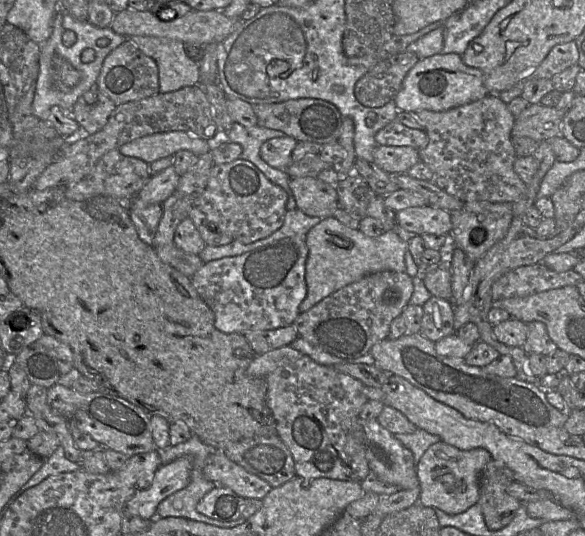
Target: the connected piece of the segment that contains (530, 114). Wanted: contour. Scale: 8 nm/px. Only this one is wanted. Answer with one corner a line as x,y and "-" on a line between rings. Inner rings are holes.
529,104
516,118
512,136
528,137
537,142
561,136
563,116
556,107

